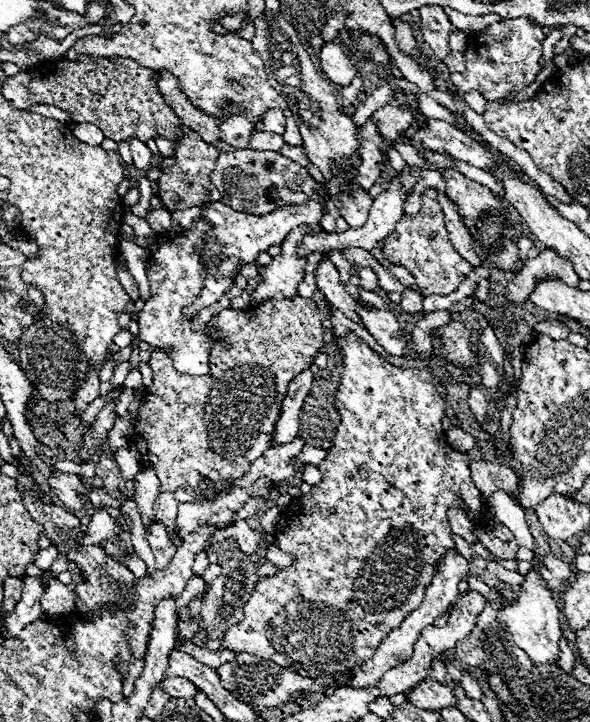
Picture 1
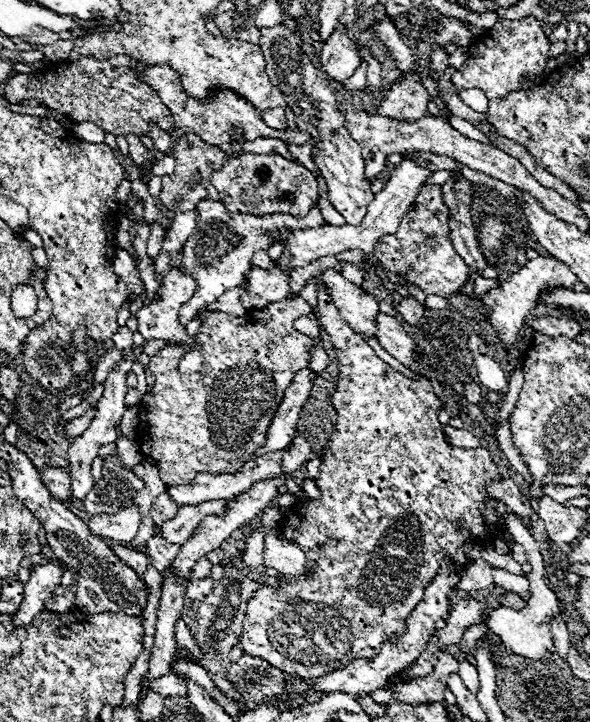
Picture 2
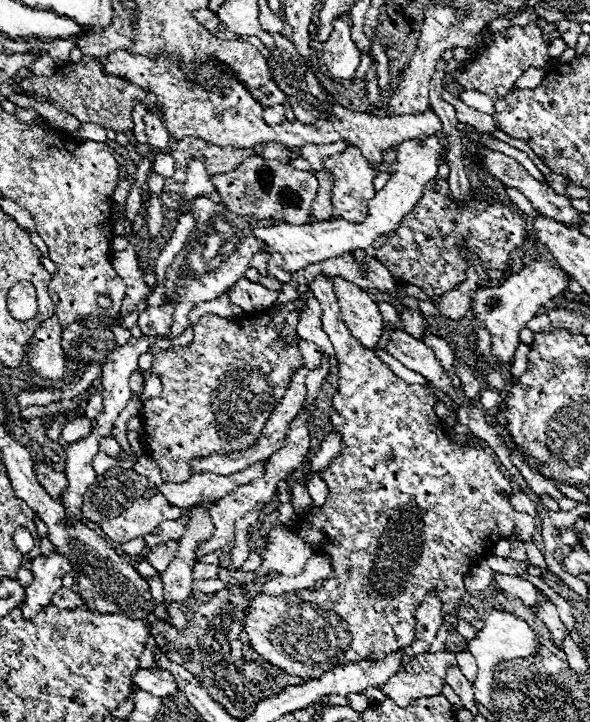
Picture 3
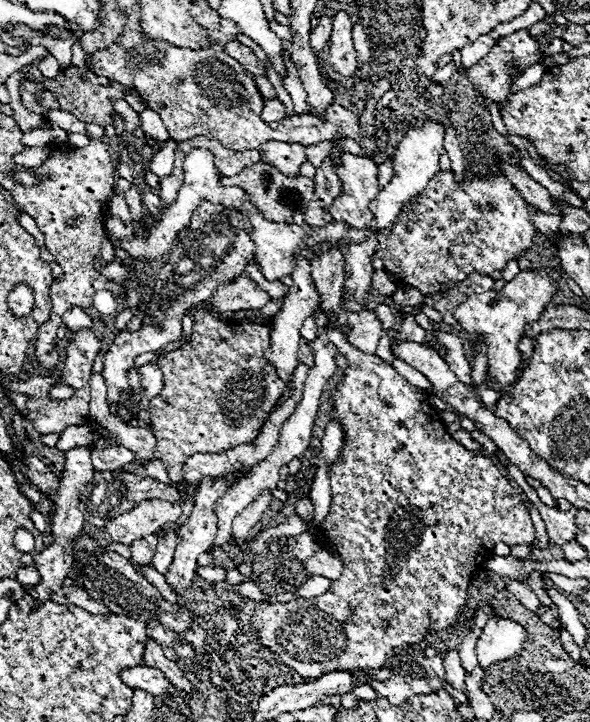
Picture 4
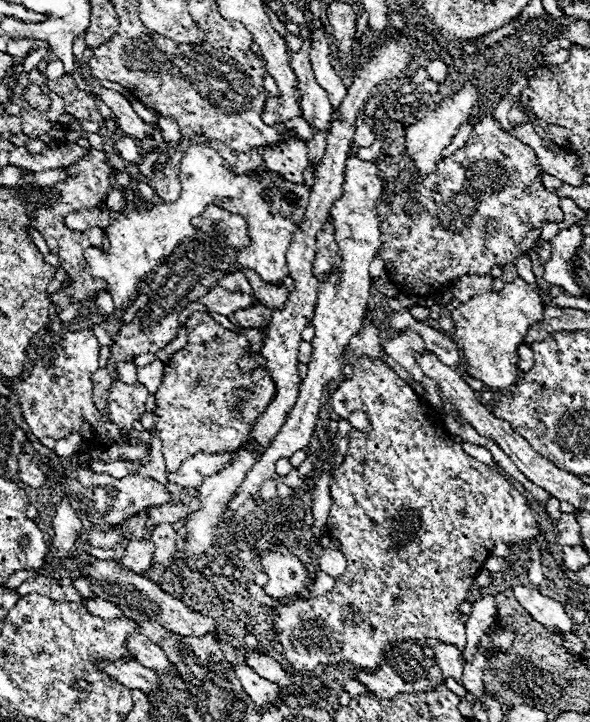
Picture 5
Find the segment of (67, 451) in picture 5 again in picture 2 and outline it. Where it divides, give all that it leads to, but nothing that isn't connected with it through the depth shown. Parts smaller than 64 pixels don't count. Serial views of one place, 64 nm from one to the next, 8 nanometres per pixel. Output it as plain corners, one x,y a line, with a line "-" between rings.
94,404
90,410
86,410
80,418
70,420
70,422
66,424
66,436
68,436
68,438
76,438
76,436
80,436
80,434
88,428
88,424
92,422
94,412
96,412
96,404

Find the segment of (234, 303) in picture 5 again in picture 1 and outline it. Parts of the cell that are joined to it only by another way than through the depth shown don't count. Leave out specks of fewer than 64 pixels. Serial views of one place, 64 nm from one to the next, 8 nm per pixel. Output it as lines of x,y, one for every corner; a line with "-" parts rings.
298,226
282,242
282,252
264,268
258,268
258,284
250,296
250,306
258,306
266,300
282,300
296,296
296,288
304,278
306,258
296,256
296,244
300,236
318,232
322,226

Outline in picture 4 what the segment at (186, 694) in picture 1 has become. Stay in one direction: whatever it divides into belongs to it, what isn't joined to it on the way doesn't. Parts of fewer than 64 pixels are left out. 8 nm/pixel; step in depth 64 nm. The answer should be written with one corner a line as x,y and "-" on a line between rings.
132,666
122,670
120,674
122,682
128,682
126,686
140,688
140,690
148,690
152,694
164,694
166,688
170,686
168,678
158,670
158,668
150,668
150,666

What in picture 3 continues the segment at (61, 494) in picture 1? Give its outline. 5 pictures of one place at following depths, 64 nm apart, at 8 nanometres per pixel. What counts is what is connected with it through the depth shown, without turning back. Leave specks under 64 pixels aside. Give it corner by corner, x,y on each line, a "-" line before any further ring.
34,462
34,474
38,478
38,482
42,482
42,488
52,496
52,498
60,498
62,490
66,488
66,476
64,472
56,472
46,464

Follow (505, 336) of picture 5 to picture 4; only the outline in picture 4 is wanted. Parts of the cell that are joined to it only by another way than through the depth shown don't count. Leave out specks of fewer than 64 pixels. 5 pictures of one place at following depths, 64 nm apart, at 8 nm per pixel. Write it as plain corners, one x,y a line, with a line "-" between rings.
520,272
514,280
506,282
502,290
490,290
484,294
468,296
458,308
454,310
454,318
468,334
484,334
488,344
488,368
486,376
502,386
514,384
518,378
520,368
520,352
518,342
524,336
524,328
530,322
538,322
544,306
556,292
554,280
546,272

